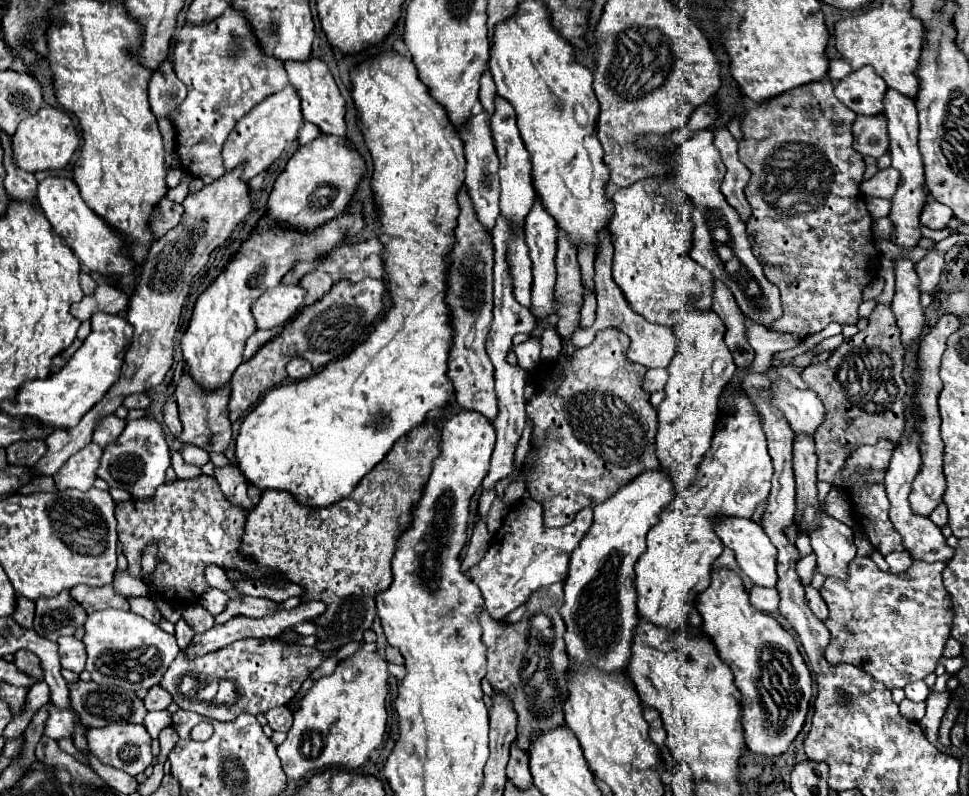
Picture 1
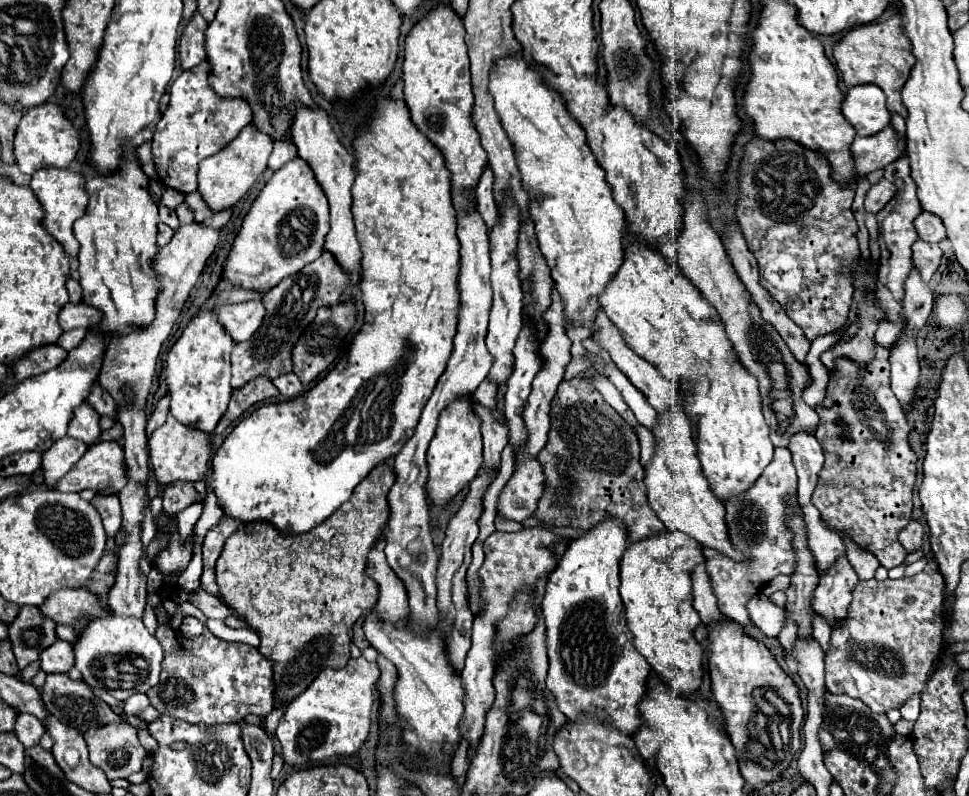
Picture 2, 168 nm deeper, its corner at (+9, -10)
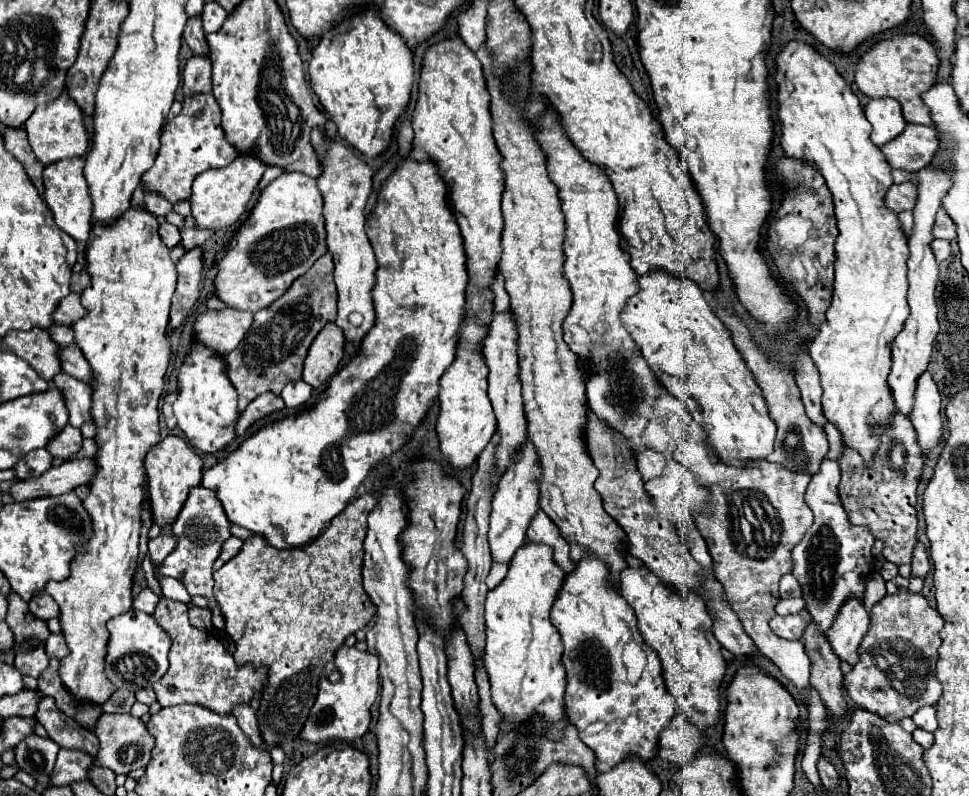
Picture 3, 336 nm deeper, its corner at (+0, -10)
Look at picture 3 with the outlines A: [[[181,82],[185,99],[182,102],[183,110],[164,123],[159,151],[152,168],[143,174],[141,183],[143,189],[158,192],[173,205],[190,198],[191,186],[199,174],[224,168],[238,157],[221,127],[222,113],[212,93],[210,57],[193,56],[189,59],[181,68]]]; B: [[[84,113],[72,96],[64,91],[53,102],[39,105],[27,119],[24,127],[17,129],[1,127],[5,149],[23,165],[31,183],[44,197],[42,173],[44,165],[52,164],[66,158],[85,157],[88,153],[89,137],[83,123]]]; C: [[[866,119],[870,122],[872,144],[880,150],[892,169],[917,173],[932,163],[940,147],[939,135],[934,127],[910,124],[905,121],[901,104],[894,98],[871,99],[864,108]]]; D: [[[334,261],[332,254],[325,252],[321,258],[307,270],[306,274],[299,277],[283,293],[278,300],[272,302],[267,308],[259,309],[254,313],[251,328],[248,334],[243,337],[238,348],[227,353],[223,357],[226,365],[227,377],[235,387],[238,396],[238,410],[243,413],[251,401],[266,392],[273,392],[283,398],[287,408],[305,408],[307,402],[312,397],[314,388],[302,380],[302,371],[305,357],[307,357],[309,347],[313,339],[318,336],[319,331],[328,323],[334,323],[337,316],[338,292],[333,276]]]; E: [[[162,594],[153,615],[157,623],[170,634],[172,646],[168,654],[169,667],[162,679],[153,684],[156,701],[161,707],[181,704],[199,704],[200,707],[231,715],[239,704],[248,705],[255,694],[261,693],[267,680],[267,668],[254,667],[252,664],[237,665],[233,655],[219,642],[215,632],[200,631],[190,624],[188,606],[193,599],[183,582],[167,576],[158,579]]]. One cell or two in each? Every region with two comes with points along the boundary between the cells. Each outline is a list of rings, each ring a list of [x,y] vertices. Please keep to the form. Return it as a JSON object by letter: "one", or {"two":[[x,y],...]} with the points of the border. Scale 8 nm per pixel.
{"A":{"two":[[211,93],[203,92],[184,97]]},"B":{"two":[[24,127],[30,148],[43,165]]},"C":{"two":[[907,123],[900,134],[880,147]]},"D":{"two":[[301,379],[290,381],[280,391],[280,395]]},"E":{"two":[[162,596],[180,600],[186,605]]}}

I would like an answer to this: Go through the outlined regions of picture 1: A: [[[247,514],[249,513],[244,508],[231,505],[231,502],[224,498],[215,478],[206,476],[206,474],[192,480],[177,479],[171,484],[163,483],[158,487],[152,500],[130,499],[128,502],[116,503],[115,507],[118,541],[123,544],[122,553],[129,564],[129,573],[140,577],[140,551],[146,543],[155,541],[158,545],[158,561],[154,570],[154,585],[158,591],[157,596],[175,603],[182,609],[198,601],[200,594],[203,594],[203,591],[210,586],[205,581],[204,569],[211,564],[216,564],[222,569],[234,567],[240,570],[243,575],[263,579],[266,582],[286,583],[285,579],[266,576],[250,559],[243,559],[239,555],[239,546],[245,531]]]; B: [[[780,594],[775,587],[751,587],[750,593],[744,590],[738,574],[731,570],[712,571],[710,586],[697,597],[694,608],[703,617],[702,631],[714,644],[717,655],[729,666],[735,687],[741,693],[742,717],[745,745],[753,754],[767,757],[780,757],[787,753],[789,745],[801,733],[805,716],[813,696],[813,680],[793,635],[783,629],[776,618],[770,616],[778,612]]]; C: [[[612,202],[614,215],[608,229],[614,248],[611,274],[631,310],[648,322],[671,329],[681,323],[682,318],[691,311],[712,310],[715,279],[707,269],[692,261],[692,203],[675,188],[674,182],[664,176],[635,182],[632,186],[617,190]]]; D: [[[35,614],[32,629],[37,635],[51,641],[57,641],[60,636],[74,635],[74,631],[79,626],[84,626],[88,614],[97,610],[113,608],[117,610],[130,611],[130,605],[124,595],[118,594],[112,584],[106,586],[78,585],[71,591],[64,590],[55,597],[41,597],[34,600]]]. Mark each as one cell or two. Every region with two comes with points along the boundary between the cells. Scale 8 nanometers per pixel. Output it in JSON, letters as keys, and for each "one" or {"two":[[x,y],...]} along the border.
{"A":"one","B":{"two":[[749,593],[749,601],[762,611],[770,614]]},"C":"one","D":{"two":[[69,591],[70,597],[87,614]]}}

